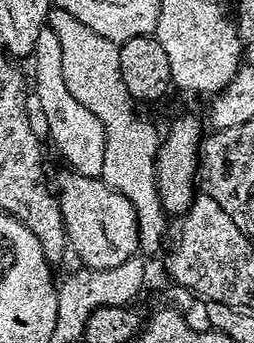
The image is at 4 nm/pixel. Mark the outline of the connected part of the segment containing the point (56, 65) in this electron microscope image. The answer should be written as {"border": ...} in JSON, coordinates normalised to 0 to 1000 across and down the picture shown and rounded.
{"border":[[[189,70],[138,114],[126,181],[146,297],[220,437],[268,472],[260,481],[283,499],[343,516],[394,516],[417,466],[413,364],[346,309],[315,303],[295,280],[280,280],[248,227],[248,140],[232,131],[232,105],[217,105]]]}

